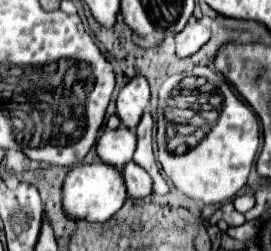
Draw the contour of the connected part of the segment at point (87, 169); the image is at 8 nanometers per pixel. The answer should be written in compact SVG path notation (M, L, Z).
M101 161L89 163L89 165L75 165L69 169L65 181L63 181L63 211L69 219L85 219L85 221L107 221L121 209L121 205L127 199L125 181L115 167L105 165Z

